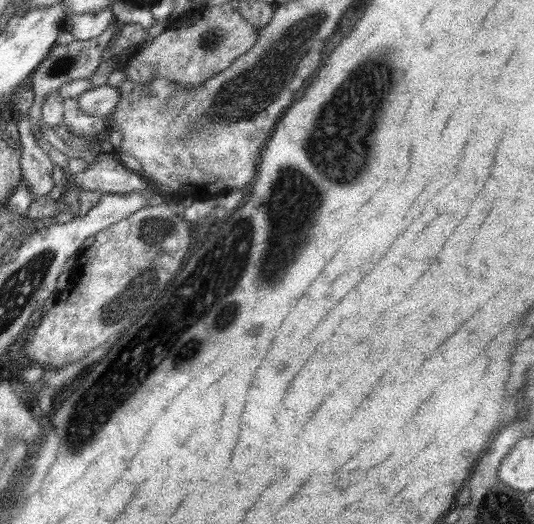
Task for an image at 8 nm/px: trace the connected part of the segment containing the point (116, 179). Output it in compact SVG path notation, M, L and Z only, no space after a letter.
M115 151L98 152L90 161L87 169L69 174L64 191L57 200L62 202L67 212L78 212L78 194L84 190L100 193L128 193L145 190L148 182L138 172L125 168L117 158Z

